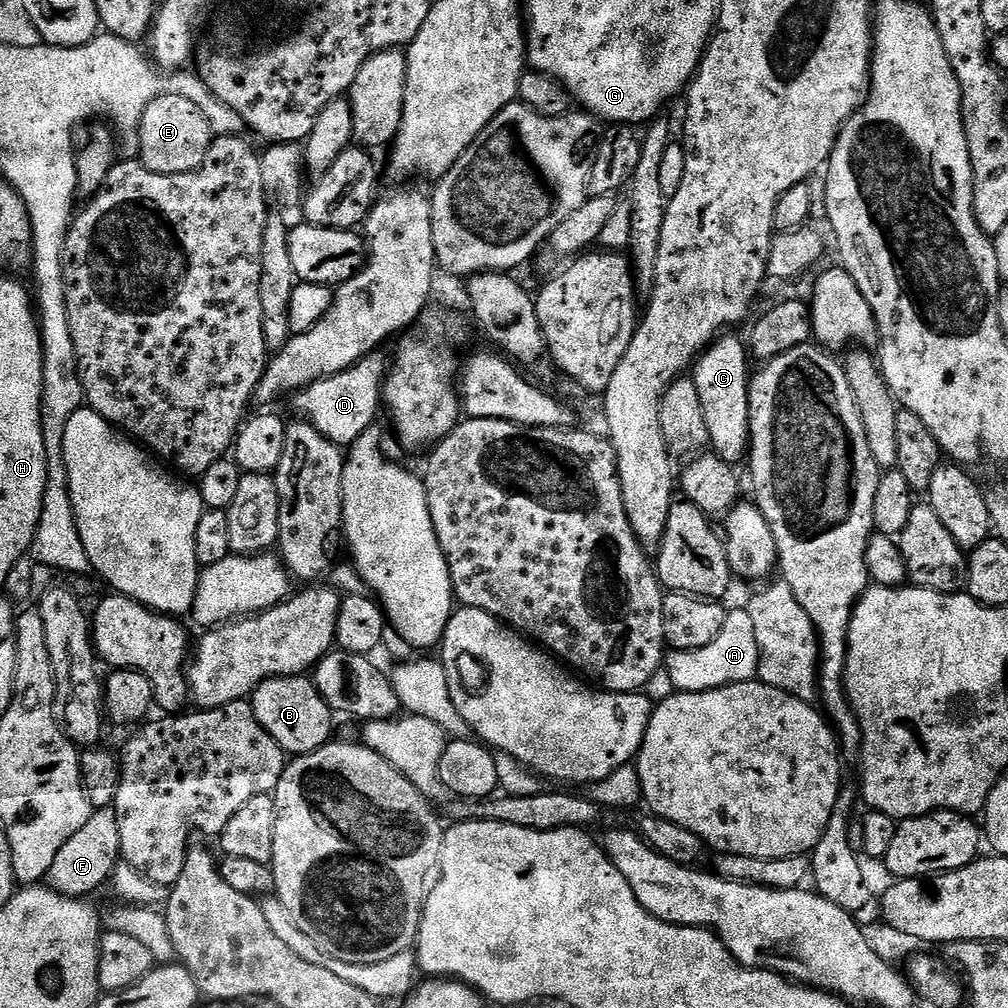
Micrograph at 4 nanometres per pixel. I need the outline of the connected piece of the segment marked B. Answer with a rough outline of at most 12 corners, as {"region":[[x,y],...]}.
{"region":[[275,676],[250,703],[289,757],[329,743],[334,713],[304,676]]}

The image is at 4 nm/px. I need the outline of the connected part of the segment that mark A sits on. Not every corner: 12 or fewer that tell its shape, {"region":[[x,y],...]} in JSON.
{"region":[[744,606],[702,650],[669,651],[676,692],[757,679],[758,639]]}

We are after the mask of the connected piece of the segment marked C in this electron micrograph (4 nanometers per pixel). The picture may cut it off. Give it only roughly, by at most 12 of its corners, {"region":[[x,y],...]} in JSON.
{"region":[[724,334],[691,369],[710,448],[736,466],[750,452],[748,360]]}

